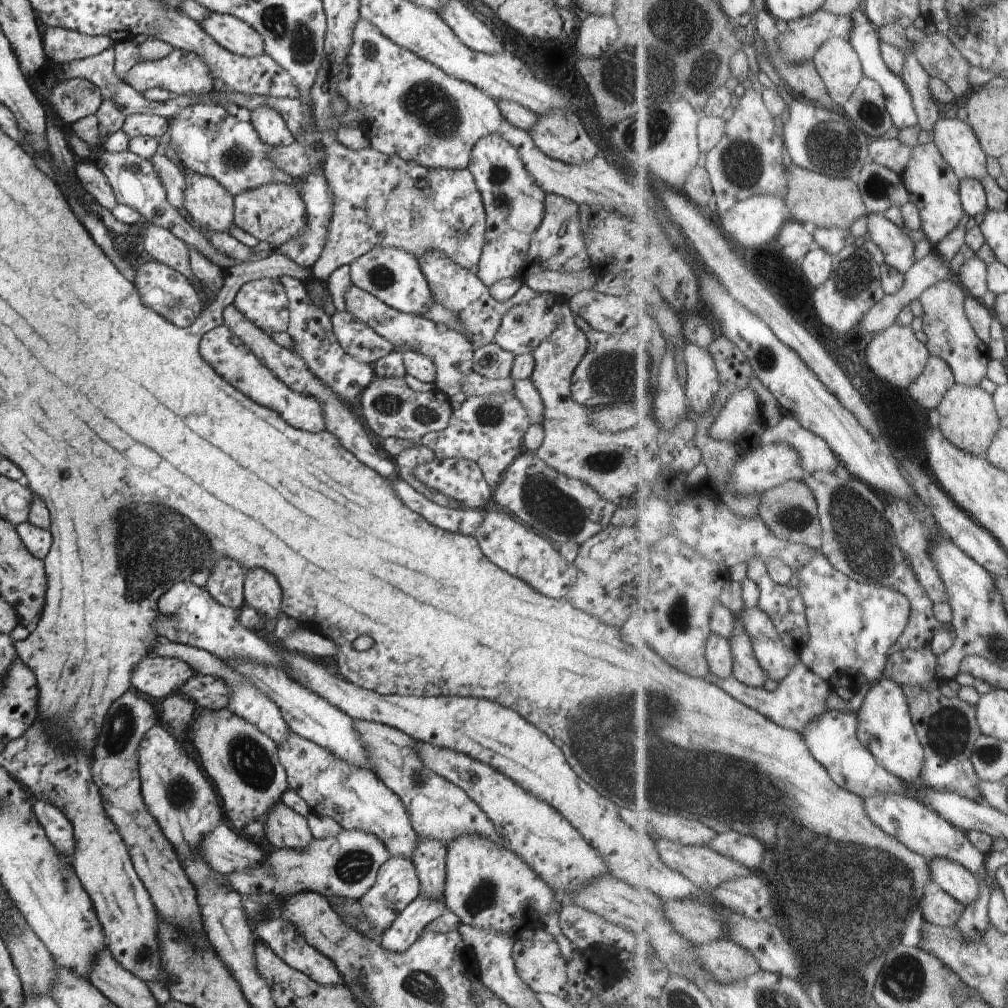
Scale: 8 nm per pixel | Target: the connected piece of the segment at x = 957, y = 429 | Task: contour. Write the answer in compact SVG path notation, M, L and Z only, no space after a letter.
M958 384L946 395L939 412L942 418L939 428L954 444L972 455L987 458L994 441L997 440L998 433L1003 429L995 393L990 394L981 387Z

